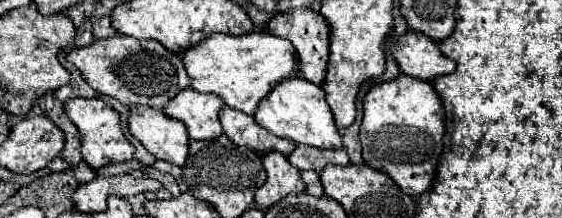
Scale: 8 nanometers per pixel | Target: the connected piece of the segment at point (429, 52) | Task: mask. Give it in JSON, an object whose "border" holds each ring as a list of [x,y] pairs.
{"border":[[[412,29],[398,37],[394,59],[402,73],[422,81],[434,81],[436,77],[454,73],[456,69],[454,61],[446,59],[434,41]]]}

